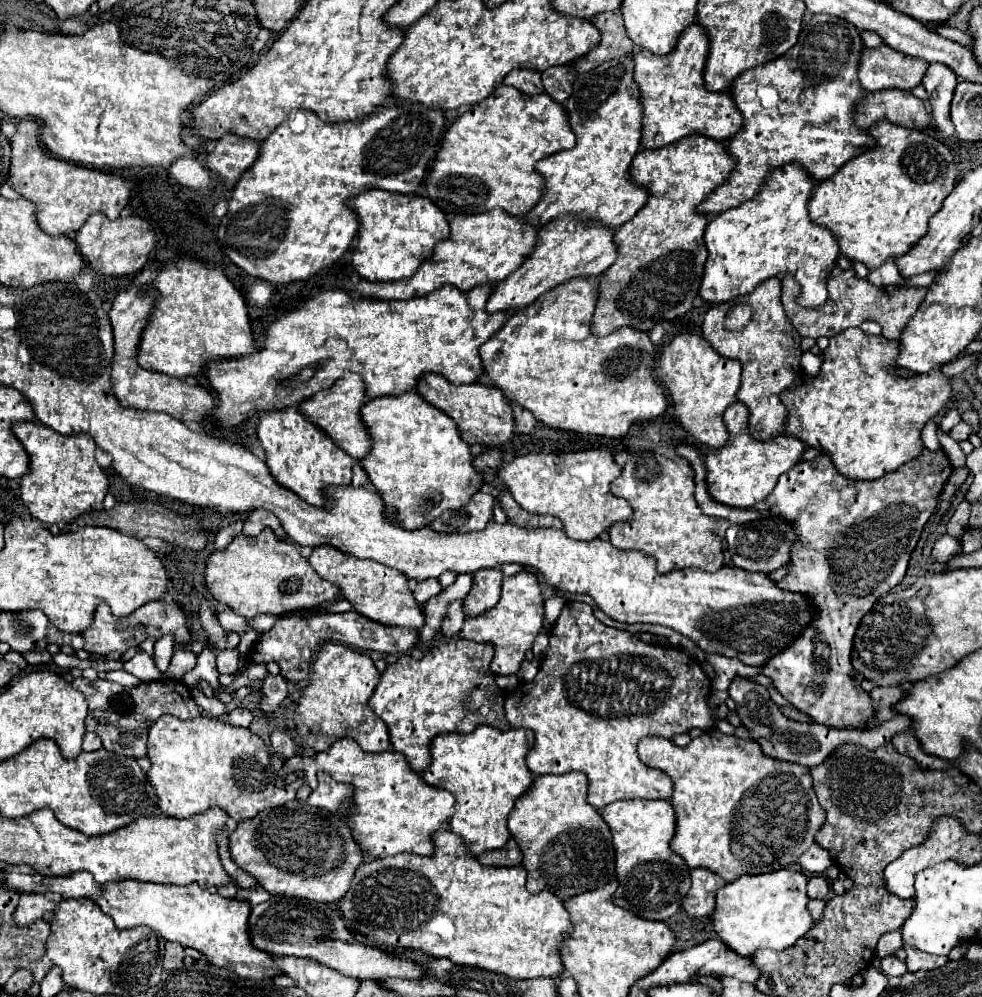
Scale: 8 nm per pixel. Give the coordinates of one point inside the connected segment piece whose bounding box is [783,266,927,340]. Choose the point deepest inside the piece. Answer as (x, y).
(852, 300)

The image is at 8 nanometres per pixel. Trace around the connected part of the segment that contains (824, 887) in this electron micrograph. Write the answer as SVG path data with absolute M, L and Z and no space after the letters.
M811 876L809 884L807 884L807 892L811 898L827 898L829 880L825 876Z

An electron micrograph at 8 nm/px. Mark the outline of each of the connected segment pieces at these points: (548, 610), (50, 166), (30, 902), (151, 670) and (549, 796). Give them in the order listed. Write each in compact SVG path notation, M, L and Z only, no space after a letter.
M551 596L545 602L545 622L543 622L545 630L549 630L555 624L555 620L557 620L557 616L559 616L559 612L561 612L563 606L565 606L565 600L561 596Z
M21 120L17 124L17 132L11 138L9 180L17 194L37 206L35 218L39 228L53 236L77 232L93 212L103 212L109 220L115 220L129 202L131 190L131 184L125 178L49 156L39 144L39 124L35 120Z
M23 892L19 906L13 914L15 924L17 926L29 926L35 920L43 918L47 912L53 912L53 908L57 908L57 904L63 900L63 896L57 896L53 892Z
M139 652L131 660L127 660L123 670L131 672L135 678L139 678L143 682L151 682L151 680L159 680L161 678L161 672L157 670L153 658L149 654L145 654L145 652Z
M567 772L535 778L533 786L515 802L507 828L523 852L527 890L531 894L547 890L559 898L571 898L609 882L609 854L615 854L611 830L601 814L587 804L585 794L587 776Z

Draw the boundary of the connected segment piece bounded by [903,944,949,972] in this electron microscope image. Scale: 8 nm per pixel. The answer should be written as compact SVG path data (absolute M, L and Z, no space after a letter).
M903 944L905 952L907 952L907 970L909 972L917 972L917 970L933 970L933 968L941 968L947 964L947 956L931 956L925 952L917 952L917 948L909 948L907 944Z

